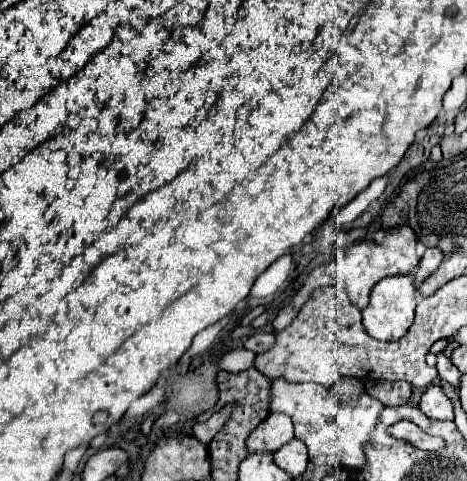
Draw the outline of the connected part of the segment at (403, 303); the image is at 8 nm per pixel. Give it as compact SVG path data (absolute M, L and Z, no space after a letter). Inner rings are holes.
M392 275L376 283L376 287L370 293L368 307L362 309L362 325L370 337L378 341L390 341L390 339L400 339L408 331L408 327L414 321L414 309L416 309L412 281L414 281L412 275Z

